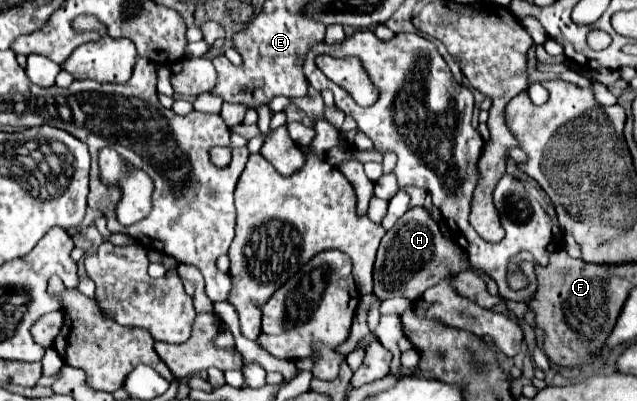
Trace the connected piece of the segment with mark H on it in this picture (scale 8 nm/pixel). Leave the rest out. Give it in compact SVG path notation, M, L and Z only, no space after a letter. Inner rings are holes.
M424 207L410 209L382 237L374 263L374 295L378 299L408 297L410 301L414 301L426 289L434 287L434 283L444 279L448 273L460 273L470 269L470 265L462 261L458 253L458 245L442 237L438 223L430 219Z

